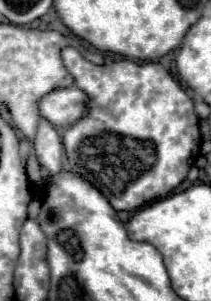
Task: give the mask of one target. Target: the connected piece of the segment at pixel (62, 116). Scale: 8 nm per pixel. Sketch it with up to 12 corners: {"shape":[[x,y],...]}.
{"shape":[[76,86],[40,100],[40,116],[68,128],[88,114],[88,96]]}

